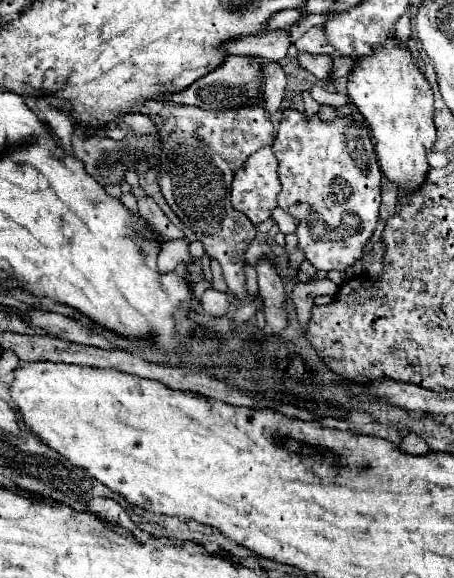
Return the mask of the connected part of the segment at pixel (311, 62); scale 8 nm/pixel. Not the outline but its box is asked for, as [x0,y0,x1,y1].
[299,52,331,80]

